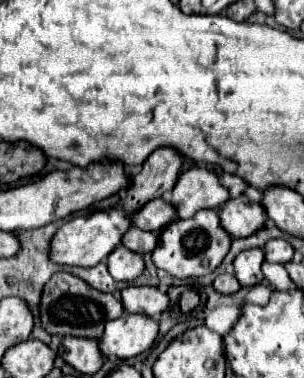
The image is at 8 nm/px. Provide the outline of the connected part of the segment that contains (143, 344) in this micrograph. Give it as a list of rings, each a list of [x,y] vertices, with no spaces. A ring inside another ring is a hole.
[[[124,312],[120,318],[110,320],[100,338],[100,352],[104,358],[116,356],[120,360],[132,358],[148,350],[158,334],[158,322],[150,316]]]

